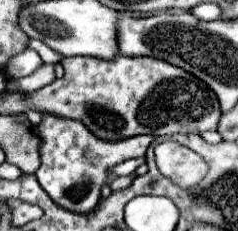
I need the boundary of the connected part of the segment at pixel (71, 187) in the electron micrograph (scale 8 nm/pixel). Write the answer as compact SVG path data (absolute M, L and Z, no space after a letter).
M41 112L43 120L37 126L41 146L41 166L35 172L41 188L49 198L71 212L87 214L101 200L101 188L109 182L109 170L129 158L141 158L147 152L147 146L153 142L153 136L135 136L123 138L121 142L105 142L91 134L83 122L71 118L57 118L53 114Z

